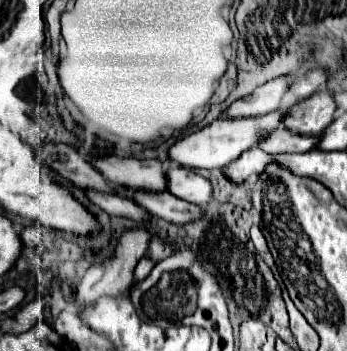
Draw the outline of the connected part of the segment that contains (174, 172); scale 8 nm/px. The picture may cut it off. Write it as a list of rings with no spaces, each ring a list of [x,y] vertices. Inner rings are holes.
[[[169,165],[165,171],[165,179],[167,179],[165,191],[183,201],[205,207],[211,199],[211,183],[191,169]]]

